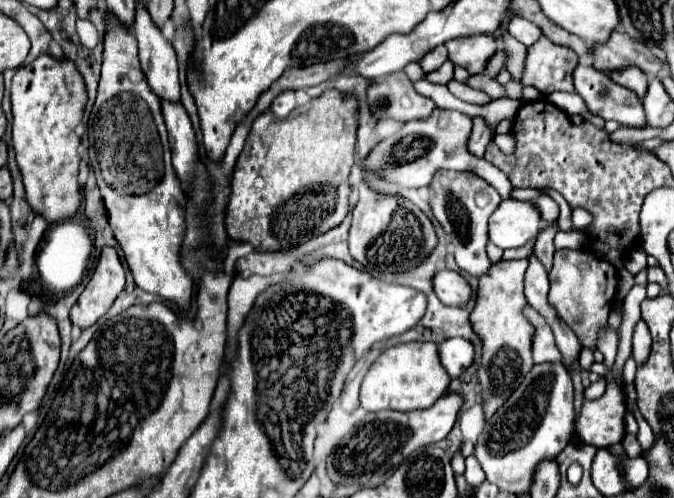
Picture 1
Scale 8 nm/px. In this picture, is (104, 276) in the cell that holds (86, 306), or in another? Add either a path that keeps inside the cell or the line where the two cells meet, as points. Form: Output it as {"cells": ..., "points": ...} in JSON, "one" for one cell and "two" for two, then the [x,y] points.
{"cells":"one","points":[[98,291]]}

